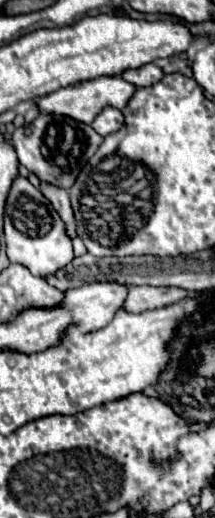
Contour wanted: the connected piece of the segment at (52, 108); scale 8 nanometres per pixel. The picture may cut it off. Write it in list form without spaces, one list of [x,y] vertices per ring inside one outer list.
[[[103,76],[101,79],[91,79],[85,83],[75,83],[69,87],[63,87],[61,91],[43,95],[37,99],[37,105],[41,109],[41,113],[59,113],[71,119],[77,119],[81,123],[91,123],[105,107],[115,107],[115,109],[125,109],[125,105],[129,103],[129,99],[133,97],[133,93],[137,91],[137,87],[133,83],[127,83],[120,76]]]

